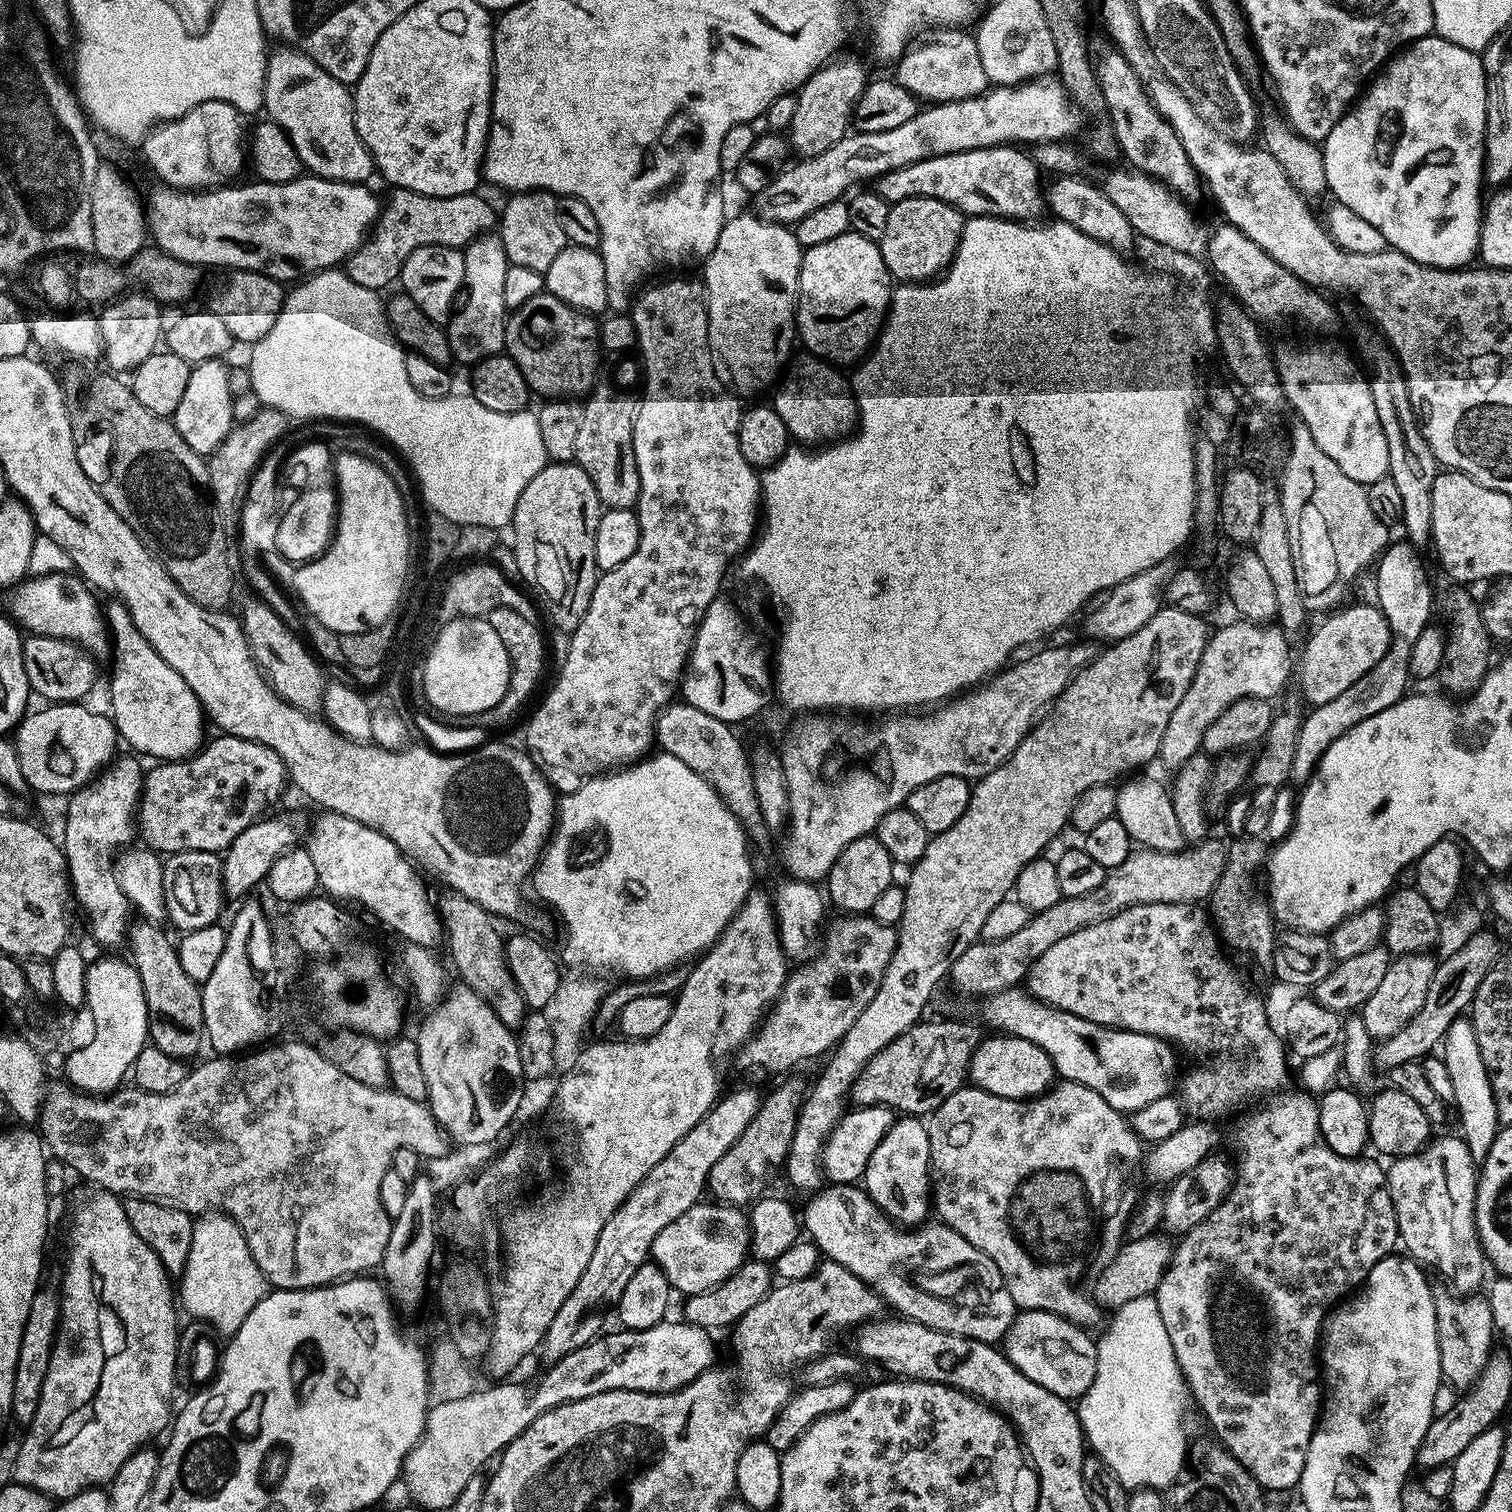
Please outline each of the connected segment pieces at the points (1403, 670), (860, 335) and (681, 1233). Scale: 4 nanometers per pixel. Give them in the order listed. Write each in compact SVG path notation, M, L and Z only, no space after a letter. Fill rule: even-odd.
M1383 612L1387 620L1388 629L1391 632L1391 641L1388 644L1387 652L1383 658L1379 659L1347 690L1342 690L1337 697L1329 702L1315 705L1309 709L1309 714L1302 718L1299 734L1296 740L1296 750L1294 750L1294 760L1290 772L1290 780L1298 783L1298 786L1306 784L1316 770L1322 754L1327 750L1342 734L1352 729L1358 722L1365 721L1366 718L1373 717L1387 706L1392 706L1394 702L1407 695L1408 682L1411 675L1409 672L1410 654L1416 644L1418 637L1430 624L1434 612Z
M851 230L838 238L830 238L830 242L822 242L822 246L803 249L800 258L800 290L796 302L799 343L804 343L811 355L837 366L859 361L873 347L884 327L884 317L888 315L888 304L892 301L893 284L886 262L882 262L879 243Z
M711 1203L692 1205L680 1218L670 1222L652 1243L651 1259L664 1271L677 1293L695 1294L718 1286L734 1275L749 1255L749 1217L739 1207Z

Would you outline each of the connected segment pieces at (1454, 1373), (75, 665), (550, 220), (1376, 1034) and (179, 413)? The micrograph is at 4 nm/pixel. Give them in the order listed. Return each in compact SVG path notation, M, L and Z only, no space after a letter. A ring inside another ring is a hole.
M1440 1282L1440 1285L1437 1283L1433 1287L1432 1297L1438 1334L1440 1375L1453 1388L1467 1390L1480 1377L1488 1357L1494 1351L1492 1336L1494 1338L1497 1335L1497 1330L1491 1306L1480 1294L1473 1295L1471 1298L1461 1298L1444 1282Z
M28 634L23 637L22 666L26 666L29 689L41 696L41 701L54 704L71 704L85 699L84 695L96 684L97 657L72 643L53 636Z
M518 192L507 197L504 212L498 216L498 235L511 266L526 266L526 270L545 272L569 245L558 222L557 197L551 192Z
M1415 952L1397 956L1389 963L1378 990L1366 998L1363 1008L1358 1012L1373 1041L1379 1042L1390 1038L1390 1034L1398 1034L1398 1030L1402 1030L1402 1026L1406 1026L1406 1022L1414 1018L1418 1010L1422 1010L1426 990L1436 973L1437 961L1430 957L1428 952Z
M207 360L193 367L185 393L175 408L172 421L182 440L196 453L208 456L215 452L234 426L233 396L228 390L229 367L219 360Z

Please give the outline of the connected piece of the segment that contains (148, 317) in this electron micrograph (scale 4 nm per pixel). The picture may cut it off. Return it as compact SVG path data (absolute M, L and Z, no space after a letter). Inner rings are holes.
M129 291L111 301L107 306L101 307L98 312L102 360L103 363L108 363L107 367L116 374L124 374L120 372L131 373L142 362L146 362L146 358L150 358L150 354L157 351L159 344L156 343L159 340L161 343L162 340L160 330L161 301L148 295L147 291L136 291L140 292L130 293L131 291Z

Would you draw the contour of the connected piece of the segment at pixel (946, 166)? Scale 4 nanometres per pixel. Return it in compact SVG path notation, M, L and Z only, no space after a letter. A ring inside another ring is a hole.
M999 144L993 148L966 150L958 154L942 154L938 158L926 158L922 162L914 162L910 166L902 166L898 170L890 170L871 181L871 191L880 196L889 206L902 202L906 198L938 198L950 206L954 206L965 217L1001 216L1007 220L1027 221L1036 218L1046 208L1042 191L1042 169L1032 161L1031 155L1018 146Z

